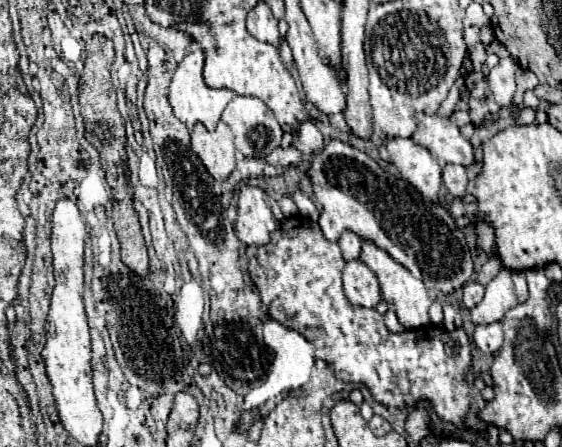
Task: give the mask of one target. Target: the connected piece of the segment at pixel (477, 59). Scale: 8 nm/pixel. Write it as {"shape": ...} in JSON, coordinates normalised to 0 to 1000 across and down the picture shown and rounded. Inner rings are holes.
{"shape":[[[843,58],[826,67],[826,87],[831,110],[836,116],[836,130],[842,143],[840,159],[854,159],[867,132],[865,112],[868,103],[854,92],[852,65]]]}

